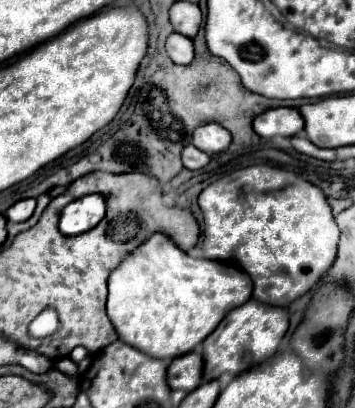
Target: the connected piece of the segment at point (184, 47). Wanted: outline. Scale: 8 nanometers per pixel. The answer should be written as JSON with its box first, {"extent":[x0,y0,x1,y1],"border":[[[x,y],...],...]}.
{"extent":[166,33,194,65],"border":[[[172,33],[166,39],[166,51],[170,55],[170,59],[178,65],[188,65],[194,59],[194,45],[192,39],[182,37],[180,33]]]}

